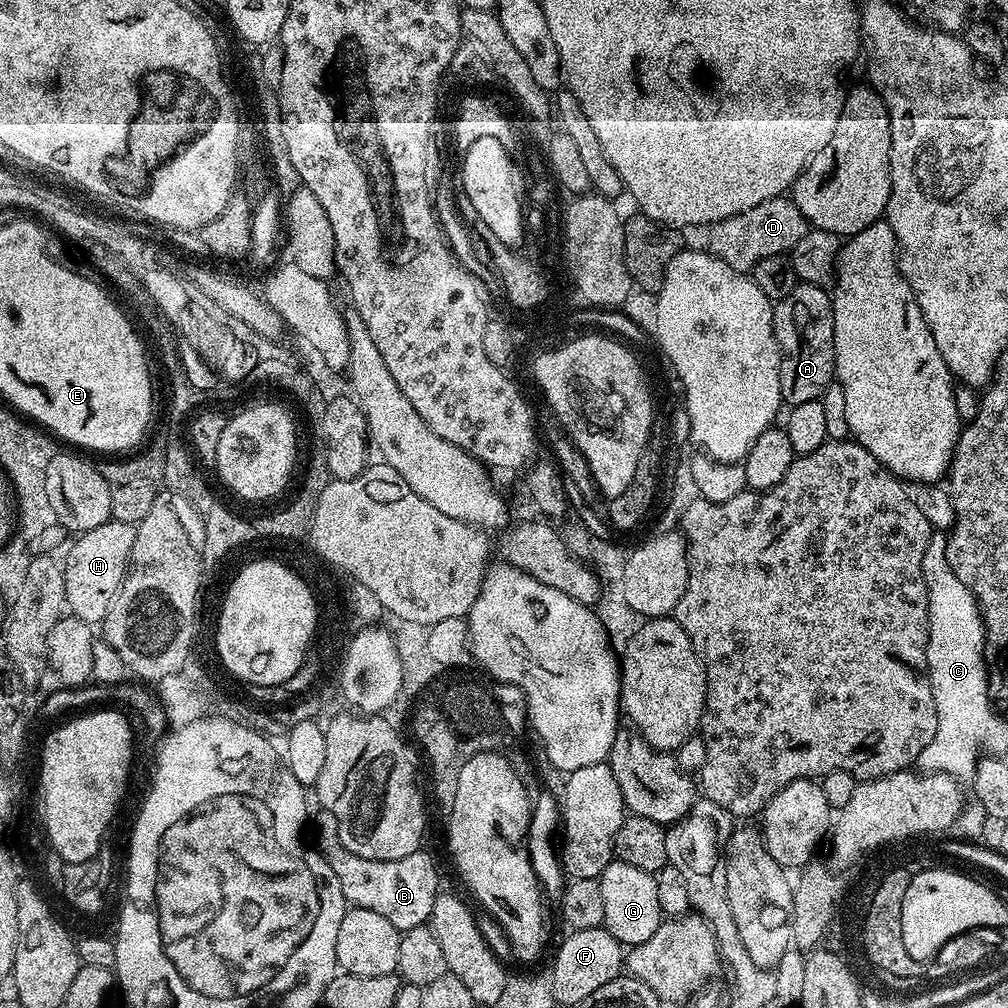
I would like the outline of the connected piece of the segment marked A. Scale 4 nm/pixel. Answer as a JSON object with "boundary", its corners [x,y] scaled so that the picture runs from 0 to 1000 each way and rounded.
{"boundary":[[[792,280],[766,307],[768,335],[774,344],[774,396],[785,403],[813,397],[827,379],[827,312],[825,295],[816,285]]]}

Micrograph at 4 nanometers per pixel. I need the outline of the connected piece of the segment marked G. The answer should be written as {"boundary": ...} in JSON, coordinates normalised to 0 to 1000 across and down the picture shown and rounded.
{"boundary":[[[609,851],[593,872],[597,879],[598,921],[609,927],[609,931],[620,938],[641,935],[641,931],[653,923],[657,912],[650,868]]]}

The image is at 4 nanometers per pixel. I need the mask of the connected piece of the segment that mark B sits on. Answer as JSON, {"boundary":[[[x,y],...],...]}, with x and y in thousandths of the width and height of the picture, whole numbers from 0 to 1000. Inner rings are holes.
{"boundary":[[[320,804],[314,807],[314,810],[313,807],[312,810],[313,840],[327,859],[327,863],[331,863],[331,871],[335,871],[342,894],[348,900],[371,903],[371,907],[379,907],[379,911],[383,911],[383,915],[387,915],[387,919],[391,919],[399,927],[428,914],[431,895],[433,890],[438,888],[438,881],[433,853],[424,843],[403,847],[403,851],[394,853],[355,851],[355,847],[347,847],[347,843],[339,839],[331,808]]]}

